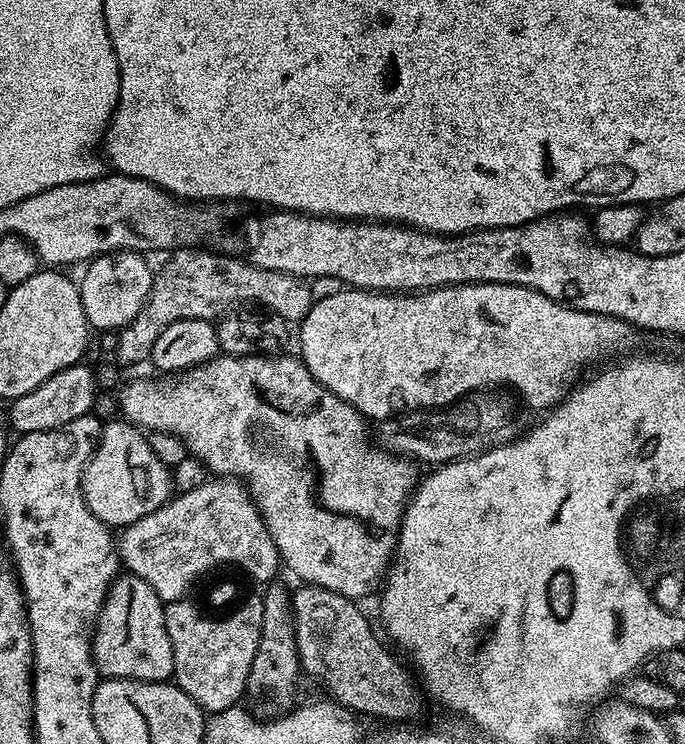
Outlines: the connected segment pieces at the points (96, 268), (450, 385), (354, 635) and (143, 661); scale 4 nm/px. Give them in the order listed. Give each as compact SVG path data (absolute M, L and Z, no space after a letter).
M125 250L107 252L105 256L97 256L87 265L84 277L79 277L82 310L86 314L89 325L96 328L125 328L138 318L142 306L152 293L154 268L147 264L145 257L139 252Z
M445 284L442 288L420 290L415 294L345 290L333 294L330 298L315 301L303 320L299 321L298 328L300 328L298 355L310 370L310 374L314 374L314 378L322 386L326 386L326 390L338 394L338 398L342 398L342 402L354 406L360 411L361 416L369 421L376 420L375 422L391 420L393 416L399 416L405 412L440 410L445 406L463 401L481 390L495 389L497 387L495 384L505 384L506 387L513 388L532 408L551 410L568 395L574 384L572 379L595 356L600 356L603 352L612 352L615 348L635 349L632 347L635 346L636 336L638 336L637 329L633 328L631 324L625 324L623 320L615 320L613 316L599 316L593 312L583 312L577 308L567 308L565 304L552 300L546 294L533 288L524 288L521 284Z
M300 586L297 592L291 593L291 597L301 669L307 675L309 672L329 692L325 693L335 703L361 717L396 720L392 722L415 721L412 719L423 710L425 704L423 699L420 701L416 697L417 681L376 637L371 622L360 609L361 605L357 601L347 600L342 594L311 586Z
M121 574L117 576L112 591L108 594L108 599L104 602L104 608L100 611L100 618L96 622L96 635L92 641L92 659L96 662L96 667L105 677L118 680L163 680L165 682L173 679L174 670L174 646L170 642L170 634L166 630L166 618L164 617L164 601L158 598L158 594L147 584L142 582L142 578L131 574Z

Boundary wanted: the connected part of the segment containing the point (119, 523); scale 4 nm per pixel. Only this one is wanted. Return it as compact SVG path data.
M117 418L103 425L96 442L96 451L84 468L84 497L90 510L103 523L113 530L123 530L128 525L154 514L162 505L167 504L174 492L174 481L169 465L163 464L154 454L147 435L137 425Z

